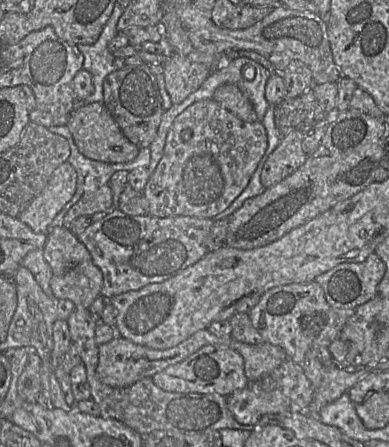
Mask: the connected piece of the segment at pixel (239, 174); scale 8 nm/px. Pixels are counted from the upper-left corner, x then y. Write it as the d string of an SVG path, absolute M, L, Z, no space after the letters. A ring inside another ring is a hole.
M213 99L193 103L175 118L167 133L163 156L144 188L149 215L215 217L247 187L267 146L262 122L243 121ZM187 129L192 131L192 137L183 141L181 133Z

